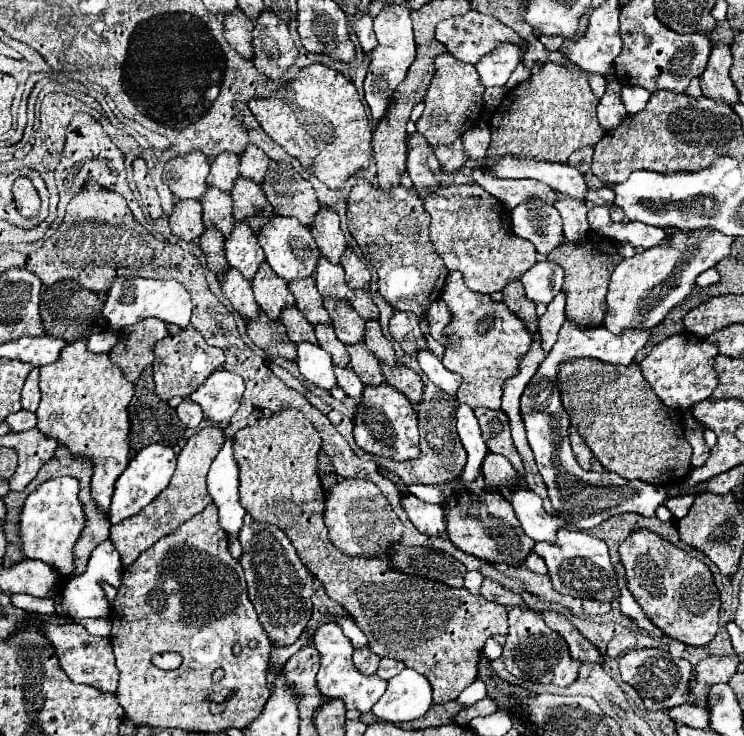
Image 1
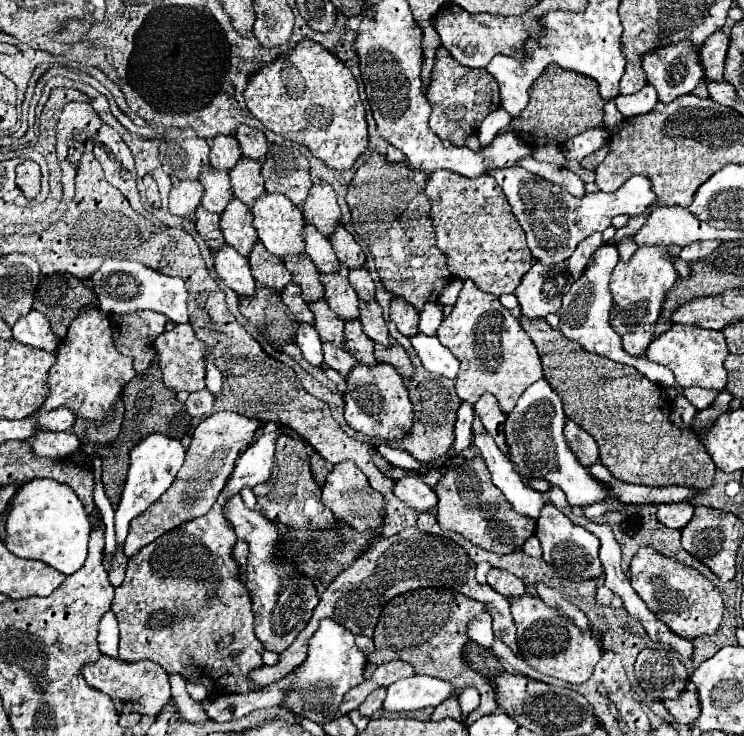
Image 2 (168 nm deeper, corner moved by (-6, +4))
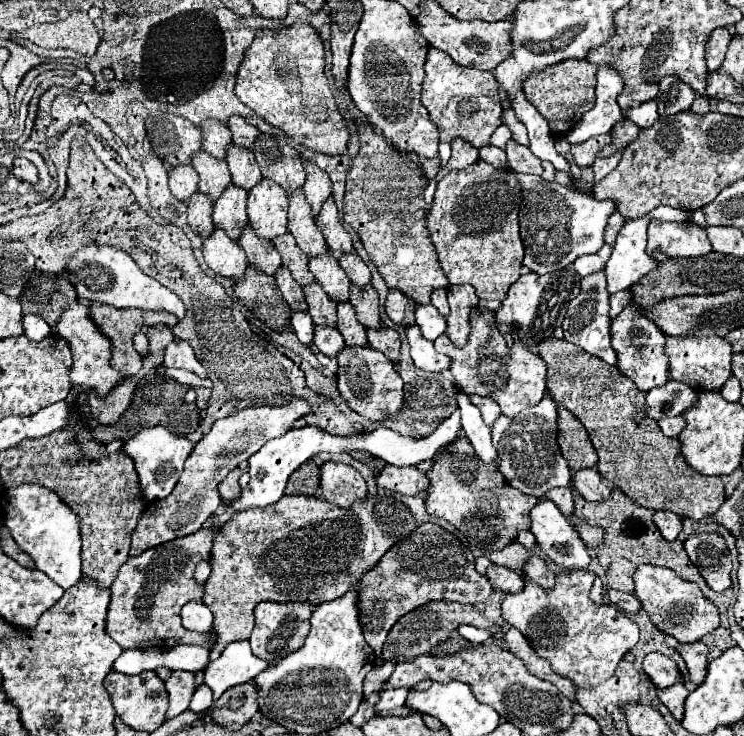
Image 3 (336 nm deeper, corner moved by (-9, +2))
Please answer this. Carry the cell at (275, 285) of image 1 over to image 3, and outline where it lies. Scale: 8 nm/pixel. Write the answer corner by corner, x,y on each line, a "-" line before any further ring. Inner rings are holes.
247,225
247,229
243,231
239,245
245,249
249,265
253,265
257,271
275,277
277,269
281,267
281,255
277,253
277,249
269,243
269,241
261,241
253,229

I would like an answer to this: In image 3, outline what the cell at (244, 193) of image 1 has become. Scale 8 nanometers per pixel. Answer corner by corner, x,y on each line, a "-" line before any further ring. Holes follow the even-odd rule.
231,145
227,149
227,165
231,171
233,185
237,185
245,191
253,189
253,185
257,185
263,179
253,153
239,145

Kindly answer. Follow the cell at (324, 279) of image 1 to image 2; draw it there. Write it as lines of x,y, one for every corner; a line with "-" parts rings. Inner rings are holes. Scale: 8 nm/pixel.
308,221
304,223
304,243
306,243
306,253
310,255
312,263
320,273
336,273
338,271
338,257
334,255
334,249
330,247
330,241
320,235

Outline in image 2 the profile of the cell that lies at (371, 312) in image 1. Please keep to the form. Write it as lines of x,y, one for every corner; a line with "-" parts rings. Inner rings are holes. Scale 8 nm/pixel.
356,267
348,271
348,279
352,283
352,287
356,289
358,297
362,301
370,301
374,299
374,281
370,279
370,273
364,267

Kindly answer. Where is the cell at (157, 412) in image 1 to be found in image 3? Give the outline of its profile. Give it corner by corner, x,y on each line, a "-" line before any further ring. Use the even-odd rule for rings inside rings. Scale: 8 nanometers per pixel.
155,369
153,373
147,373
145,377
139,379
137,383
137,389
133,393
133,401
129,405
129,409
123,413
123,417
115,423
115,425
95,425
91,421
87,421
91,433
93,433
93,439
107,445
115,439
119,441
129,441
129,437
137,435
141,429
145,427
155,427
155,425
163,425
165,429
169,429
171,433
179,435
179,437
187,437
189,433
193,433
201,421
199,417
199,409
197,405
187,405
183,401
183,395
185,395
185,385
183,383
177,383
175,379
169,379
163,375
161,369

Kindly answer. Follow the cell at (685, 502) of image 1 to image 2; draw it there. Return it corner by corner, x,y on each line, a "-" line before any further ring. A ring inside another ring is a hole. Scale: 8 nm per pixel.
670,503
670,505
658,505
656,517
662,525
670,529
684,529
686,523
692,519
692,507
688,503

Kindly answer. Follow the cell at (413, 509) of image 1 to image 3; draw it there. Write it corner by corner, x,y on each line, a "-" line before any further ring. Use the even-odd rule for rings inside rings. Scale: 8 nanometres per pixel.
387,465
377,477
377,485
389,491
397,491
401,495
425,497
429,489
429,479
417,467

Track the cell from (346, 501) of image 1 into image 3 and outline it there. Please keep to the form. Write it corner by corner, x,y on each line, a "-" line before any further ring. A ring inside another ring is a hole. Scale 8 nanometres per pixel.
329,461
321,467
321,493
329,503
351,507
357,501
367,501
367,483
357,469

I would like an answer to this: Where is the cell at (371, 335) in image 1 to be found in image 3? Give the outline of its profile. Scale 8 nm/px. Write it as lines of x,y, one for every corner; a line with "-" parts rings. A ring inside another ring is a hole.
351,285
351,297
349,303
355,307
357,319
361,325
367,329
381,329
381,319
379,319
379,295
377,291
369,285
365,289

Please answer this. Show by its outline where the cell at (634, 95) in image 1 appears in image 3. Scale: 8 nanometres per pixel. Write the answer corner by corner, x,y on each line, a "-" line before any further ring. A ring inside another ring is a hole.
647,101
645,105
637,105
633,109
629,109
629,113
625,113
627,119
631,119
635,125
639,127
649,127
657,121
657,103
655,101

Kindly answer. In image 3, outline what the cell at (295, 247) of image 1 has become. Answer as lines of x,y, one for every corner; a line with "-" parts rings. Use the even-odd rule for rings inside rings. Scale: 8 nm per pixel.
263,179
249,191
247,215
257,237
265,241
273,241
275,237
289,231
285,189
281,189
281,185
275,185
273,181

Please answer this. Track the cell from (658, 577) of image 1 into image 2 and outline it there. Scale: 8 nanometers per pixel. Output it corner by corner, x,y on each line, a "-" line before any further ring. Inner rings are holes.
642,547
630,563
630,583
646,603
646,607
676,635
692,641
700,635
712,635
718,631
724,613
722,595
696,569
682,567
682,563
678,563
676,559
666,559
664,555

